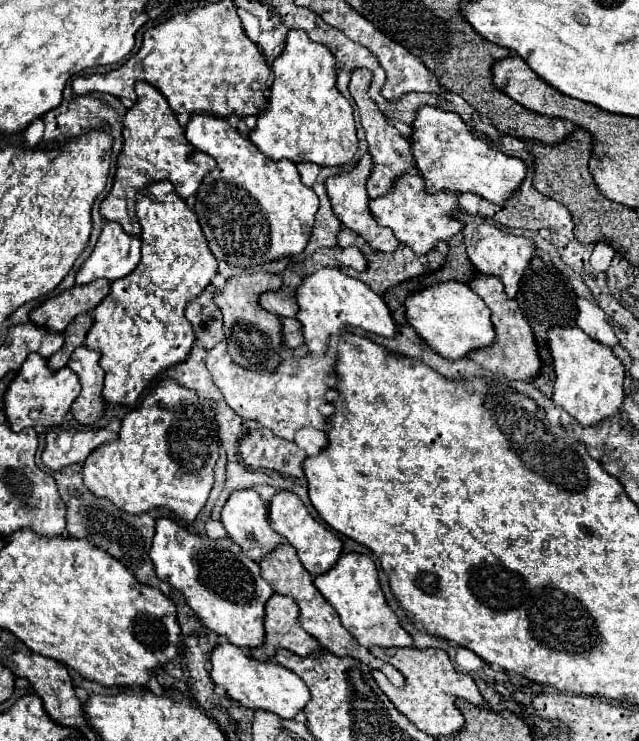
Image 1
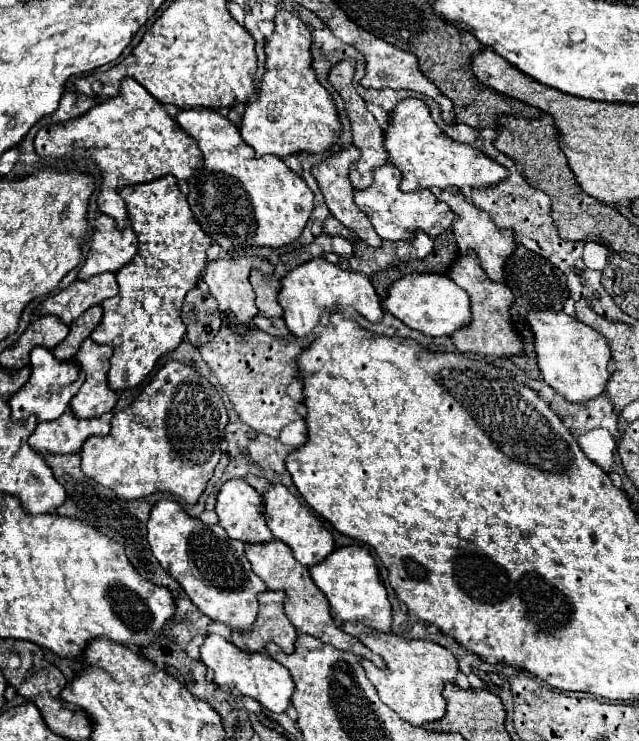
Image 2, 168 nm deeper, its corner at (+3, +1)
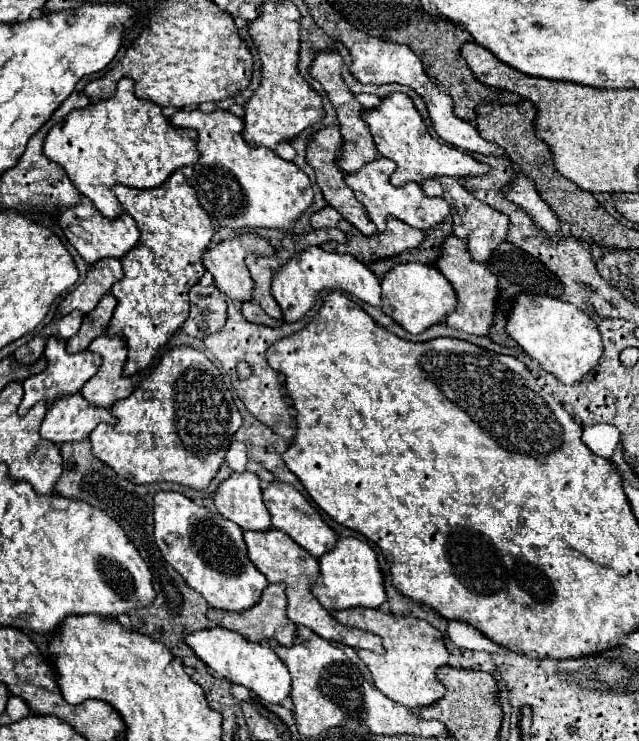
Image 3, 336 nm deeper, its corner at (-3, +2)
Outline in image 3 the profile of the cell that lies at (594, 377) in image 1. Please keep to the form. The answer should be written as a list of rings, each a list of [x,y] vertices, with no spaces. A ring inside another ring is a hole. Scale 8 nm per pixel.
[[[520,294],[508,314],[506,332],[524,352],[536,358],[544,370],[552,372],[564,384],[574,384],[592,372],[604,350],[594,320],[576,306],[552,296]]]

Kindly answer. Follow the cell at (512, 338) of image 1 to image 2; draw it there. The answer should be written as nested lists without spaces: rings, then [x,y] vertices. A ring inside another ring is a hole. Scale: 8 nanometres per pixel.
[[[474,253],[458,257],[452,269],[448,271],[448,277],[456,285],[460,285],[472,299],[472,323],[466,329],[456,331],[452,335],[454,347],[462,353],[476,353],[480,357],[490,357],[490,359],[502,359],[502,357],[510,359],[514,355],[522,355],[524,345],[512,325],[512,315],[510,315],[514,303],[512,291],[504,283],[490,281],[482,265],[478,265],[478,257],[474,257]]]

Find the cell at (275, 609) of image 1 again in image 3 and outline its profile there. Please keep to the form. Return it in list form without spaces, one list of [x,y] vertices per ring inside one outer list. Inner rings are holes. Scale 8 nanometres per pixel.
[[[268,584],[260,596],[260,600],[248,608],[248,612],[220,612],[220,610],[208,610],[206,614],[212,622],[216,622],[222,628],[234,630],[242,634],[248,642],[268,642],[274,638],[282,646],[292,646],[294,636],[296,636],[296,626],[294,622],[286,616],[286,594],[284,594],[284,584]]]

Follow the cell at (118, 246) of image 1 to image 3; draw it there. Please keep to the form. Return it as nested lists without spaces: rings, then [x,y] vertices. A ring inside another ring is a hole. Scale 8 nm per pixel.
[[[82,198],[80,204],[72,206],[72,208],[60,208],[58,210],[58,226],[64,230],[64,236],[68,238],[68,242],[78,250],[78,254],[88,262],[94,264],[100,258],[122,258],[128,250],[132,250],[138,244],[140,232],[138,226],[134,222],[134,218],[130,214],[124,212],[124,216],[118,216],[114,220],[102,216],[90,202],[86,202]]]

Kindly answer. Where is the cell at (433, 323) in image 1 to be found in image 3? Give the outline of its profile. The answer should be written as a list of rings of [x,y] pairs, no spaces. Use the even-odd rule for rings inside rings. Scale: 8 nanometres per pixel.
[[[420,262],[396,264],[382,278],[382,312],[410,334],[424,332],[432,324],[444,320],[444,316],[454,308],[456,294],[452,290],[452,284],[444,280],[444,276],[434,266]]]

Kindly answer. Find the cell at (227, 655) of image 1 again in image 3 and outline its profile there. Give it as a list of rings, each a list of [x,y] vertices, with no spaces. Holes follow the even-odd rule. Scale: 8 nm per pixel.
[[[220,626],[196,630],[184,638],[184,642],[194,650],[194,654],[208,664],[214,672],[232,684],[242,684],[266,702],[280,704],[290,694],[290,672],[282,660],[268,648],[268,644],[254,644],[244,640],[238,632],[224,630]]]

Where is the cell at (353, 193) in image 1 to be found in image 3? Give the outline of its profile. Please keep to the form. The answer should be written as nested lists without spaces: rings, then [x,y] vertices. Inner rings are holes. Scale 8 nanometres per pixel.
[[[338,126],[320,128],[320,130],[314,132],[314,134],[310,136],[310,140],[308,140],[306,160],[308,160],[308,164],[310,164],[310,166],[314,168],[314,172],[316,172],[316,182],[318,182],[318,186],[322,188],[322,194],[324,194],[326,202],[328,202],[334,210],[338,210],[344,220],[348,220],[350,224],[354,224],[364,236],[372,236],[372,234],[376,232],[376,226],[374,226],[372,220],[368,218],[364,206],[356,200],[356,196],[354,196],[354,194],[350,192],[350,188],[346,186],[344,174],[340,172],[340,168],[338,168],[336,162],[334,162],[340,146],[342,146],[342,138],[340,138],[340,132],[338,132]]]

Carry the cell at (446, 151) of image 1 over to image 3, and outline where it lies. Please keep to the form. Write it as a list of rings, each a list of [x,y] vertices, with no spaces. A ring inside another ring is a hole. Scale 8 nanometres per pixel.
[[[392,92],[382,98],[376,108],[362,110],[362,120],[366,122],[378,152],[396,162],[396,170],[390,176],[390,182],[394,186],[402,186],[406,182],[424,182],[434,176],[480,176],[490,170],[486,164],[474,160],[470,154],[432,138],[412,100],[402,92]]]

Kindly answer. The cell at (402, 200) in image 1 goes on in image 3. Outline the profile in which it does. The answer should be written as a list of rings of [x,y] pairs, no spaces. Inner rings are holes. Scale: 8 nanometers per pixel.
[[[376,158],[372,162],[364,164],[364,168],[360,168],[360,172],[344,174],[346,184],[352,188],[354,196],[364,204],[370,220],[376,224],[376,228],[380,232],[386,230],[386,216],[394,216],[394,218],[406,222],[408,226],[414,226],[420,230],[428,230],[428,228],[440,224],[450,214],[450,206],[442,198],[424,196],[422,188],[416,182],[404,184],[404,186],[392,186],[388,178],[394,170],[396,170],[396,164],[392,160]]]

